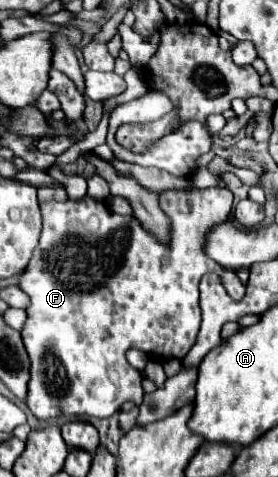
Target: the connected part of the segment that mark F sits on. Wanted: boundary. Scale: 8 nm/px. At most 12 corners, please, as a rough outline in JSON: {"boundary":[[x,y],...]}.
{"boundary":[[163,190],[169,244],[91,196],[41,206],[19,282],[37,418],[141,404],[183,358],[233,192]]}

